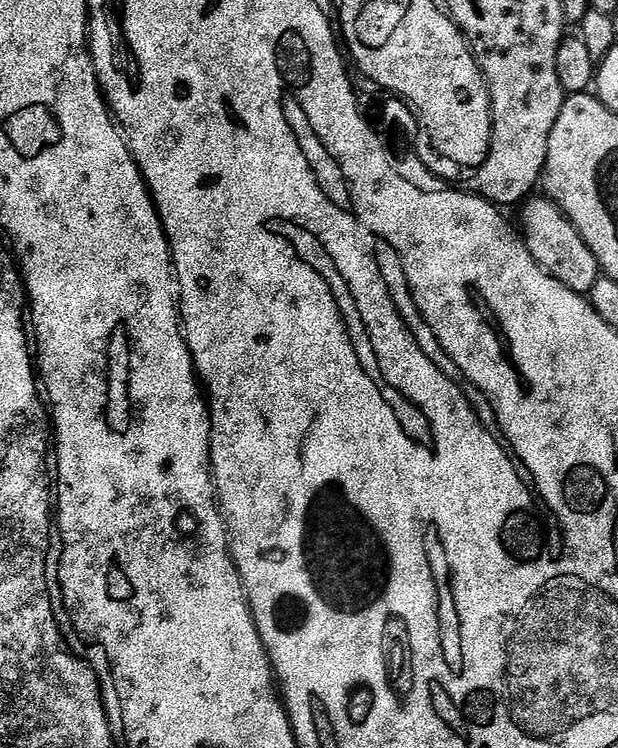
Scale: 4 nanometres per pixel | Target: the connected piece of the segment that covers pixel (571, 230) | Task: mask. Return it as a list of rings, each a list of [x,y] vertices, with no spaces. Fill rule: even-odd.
[[[532,198],[523,205],[524,228],[522,235],[524,245],[530,250],[530,254],[542,266],[544,271],[552,276],[562,286],[581,294],[591,293],[594,282],[598,282],[602,275],[600,264],[594,258],[590,246],[578,234],[578,230],[566,218],[566,214],[556,203],[547,198],[536,200]]]

